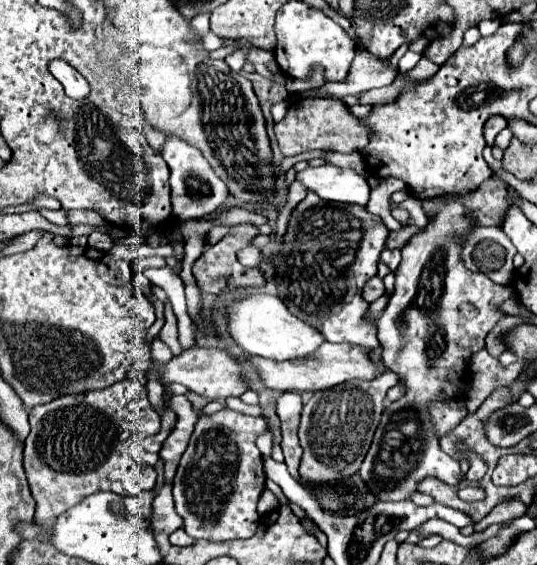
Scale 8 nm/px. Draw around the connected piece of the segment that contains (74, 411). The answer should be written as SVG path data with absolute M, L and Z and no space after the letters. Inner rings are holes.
M135 373L107 389L63 395L33 407L29 411L31 433L25 439L23 467L37 503L34 520L51 527L63 511L97 491L139 495L153 489L155 469L139 465L127 455L129 437L135 437L136 431L144 431L144 437L149 435L153 425L147 423L156 423L156 434L161 429L161 419L149 403L147 387Z

